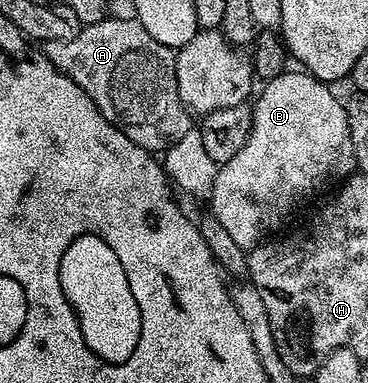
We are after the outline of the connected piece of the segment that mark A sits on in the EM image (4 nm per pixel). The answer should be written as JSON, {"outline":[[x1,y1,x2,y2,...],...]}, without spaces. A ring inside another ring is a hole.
{"outline":[[107,16,91,26,83,26,82,31,66,42,64,38,56,38,54,42,45,43,46,59,57,68,61,74,67,74,96,104,102,115,113,122,128,140,140,144,140,148,151,152,165,151,170,143,180,140,192,129,191,111,180,100,178,85,176,84,176,54,164,44,160,44,138,23,133,16,114,18]]}

